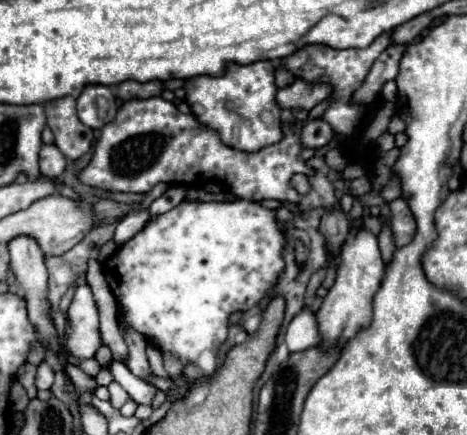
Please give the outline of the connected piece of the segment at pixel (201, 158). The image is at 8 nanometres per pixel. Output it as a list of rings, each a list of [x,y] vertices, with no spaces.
[[[159,96],[147,100],[129,100],[117,112],[115,120],[103,126],[101,138],[87,168],[81,172],[81,182],[115,192],[149,192],[157,182],[185,184],[191,182],[225,182],[227,190],[245,200],[289,200],[299,202],[299,194],[289,186],[293,174],[313,174],[299,160],[303,146],[299,144],[301,122],[297,130],[283,124],[285,138],[259,152],[239,152],[227,148],[219,136],[201,126],[193,114],[181,114],[171,102]]]

